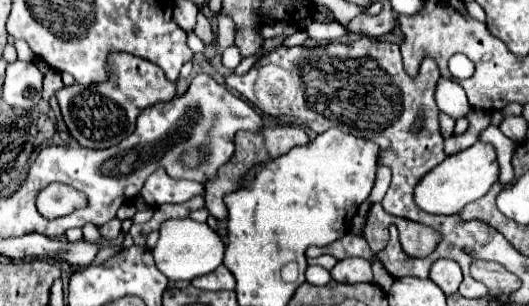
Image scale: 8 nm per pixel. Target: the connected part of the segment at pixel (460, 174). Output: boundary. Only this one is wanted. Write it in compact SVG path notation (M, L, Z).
M479 140L471 148L459 154L447 156L441 164L437 164L431 172L427 172L415 188L415 202L425 212L457 214L463 210L467 202L473 202L485 196L487 190L497 182L497 178L499 178L499 162L497 162L495 146Z

